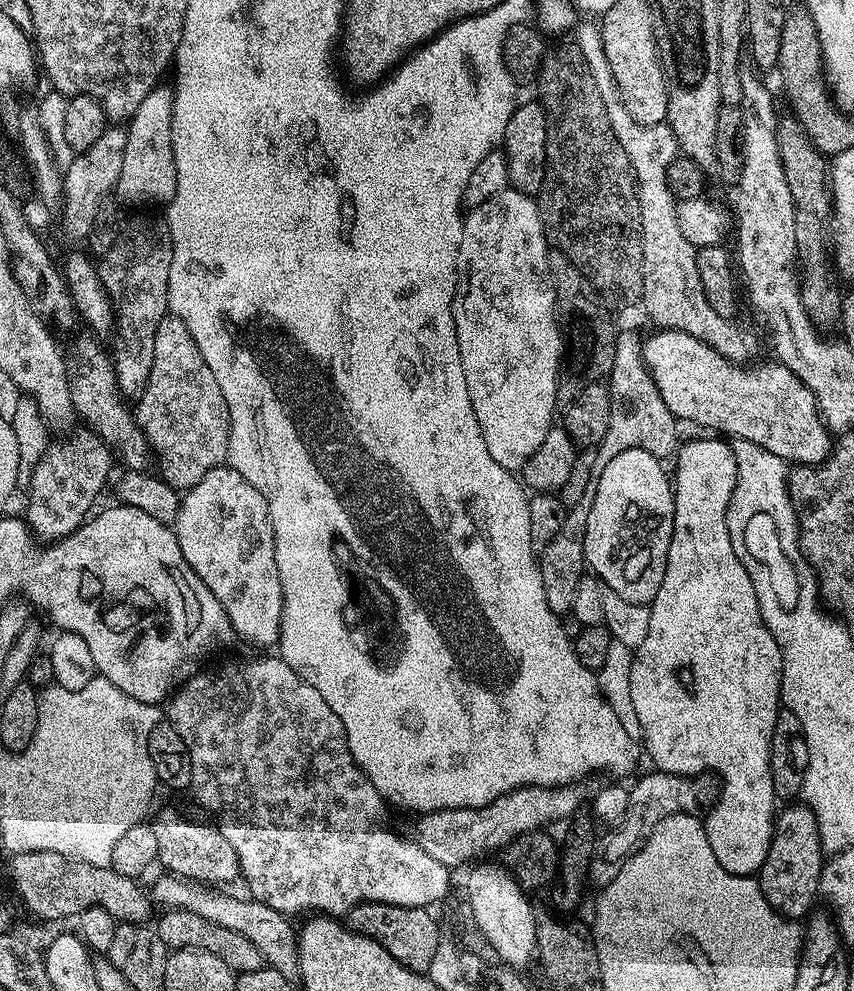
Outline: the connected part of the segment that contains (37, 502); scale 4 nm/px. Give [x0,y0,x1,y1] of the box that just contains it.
[26,431,114,541]

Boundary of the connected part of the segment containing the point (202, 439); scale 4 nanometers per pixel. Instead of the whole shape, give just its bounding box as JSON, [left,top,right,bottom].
[134,314,228,490]

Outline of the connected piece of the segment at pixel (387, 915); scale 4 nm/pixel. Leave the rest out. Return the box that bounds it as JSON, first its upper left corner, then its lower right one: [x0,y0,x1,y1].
[346,902,442,974]

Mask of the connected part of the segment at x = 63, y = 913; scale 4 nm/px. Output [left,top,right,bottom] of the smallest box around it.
[8,850,154,926]

